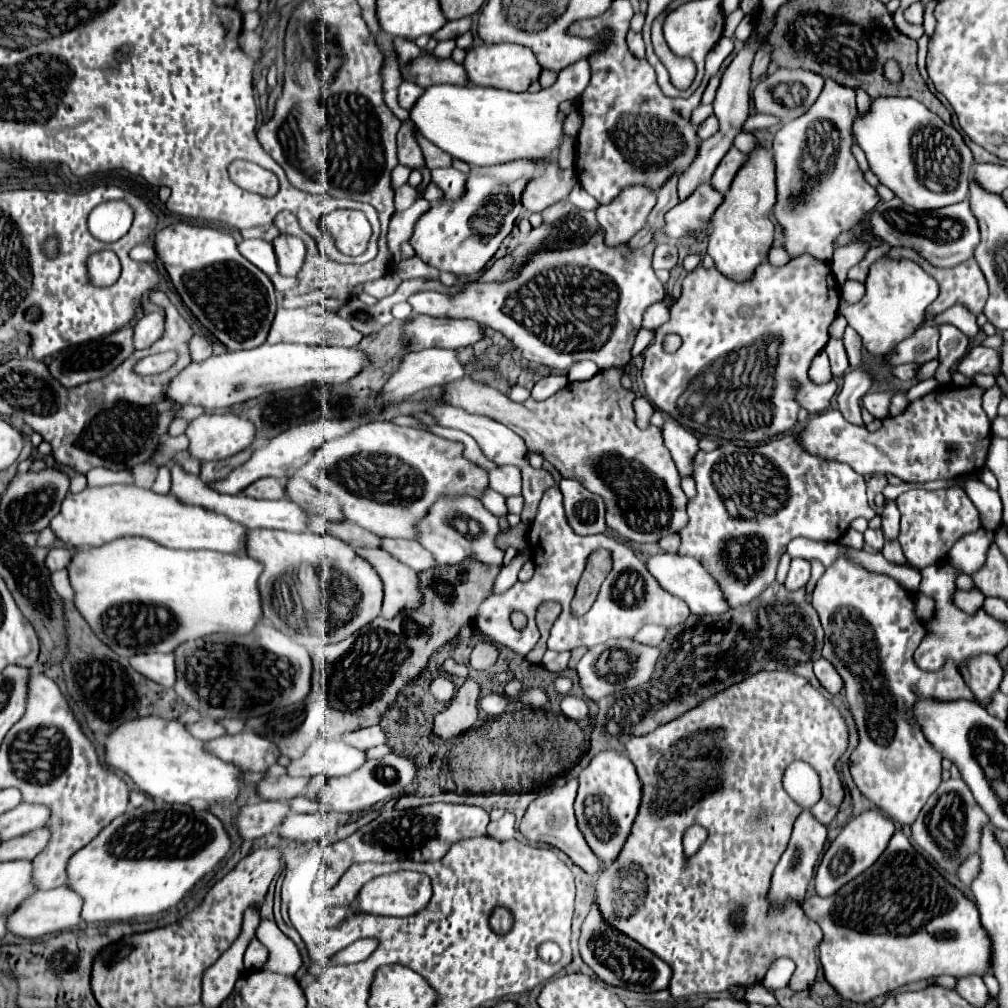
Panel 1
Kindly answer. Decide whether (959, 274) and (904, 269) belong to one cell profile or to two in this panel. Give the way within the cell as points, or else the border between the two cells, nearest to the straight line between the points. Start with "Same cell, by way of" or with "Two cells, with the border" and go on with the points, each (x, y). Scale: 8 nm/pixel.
Two cells, with the border (889, 257), (896, 259), (908, 258), (919, 263), (922, 269), (926, 270), (926, 273), (936, 278), (939, 292)

